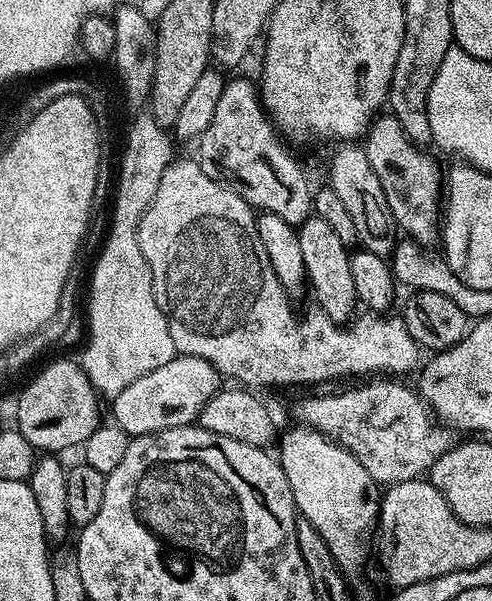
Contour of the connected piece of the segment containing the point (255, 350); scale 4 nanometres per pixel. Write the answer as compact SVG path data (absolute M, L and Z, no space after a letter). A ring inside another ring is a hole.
M173 159L168 169L162 174L162 182L158 182L158 190L154 194L150 206L144 211L140 219L138 246L142 250L142 254L152 271L152 285L154 286L156 301L166 318L166 322L170 326L170 338L174 338L174 346L179 355L206 358L206 362L210 362L220 371L221 377L228 379L229 376L232 379L229 381L235 382L240 386L251 386L256 390L261 390L260 388L284 388L287 384L324 384L327 380L340 380L343 376L372 378L377 374L391 374L393 377L400 378L403 377L400 376L403 372L414 371L413 373L415 373L417 371L418 365L421 363L420 355L422 355L422 349L410 334L410 330L406 330L403 315L357 315L347 326L337 326L325 312L313 310L313 312L305 314L304 321L300 321L292 313L293 301L282 286L282 282L278 278L270 258L266 255L266 246L262 246L262 238L258 238L256 217L257 213L254 209L237 192L230 190L225 184L214 182L214 178L209 178L206 174L202 174L202 166L195 159Z

